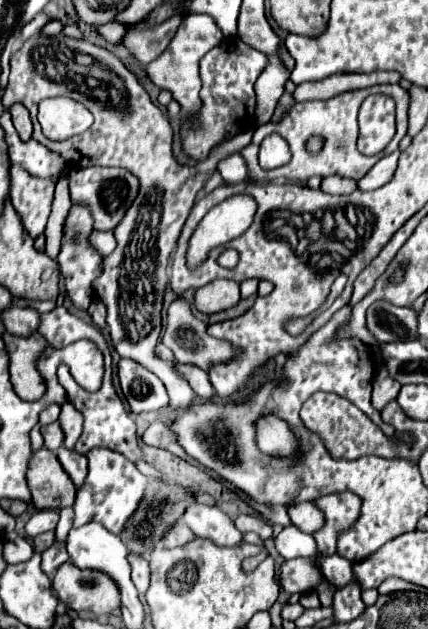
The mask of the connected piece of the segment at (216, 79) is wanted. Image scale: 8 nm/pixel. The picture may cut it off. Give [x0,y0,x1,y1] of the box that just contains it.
[180,38,268,160]

